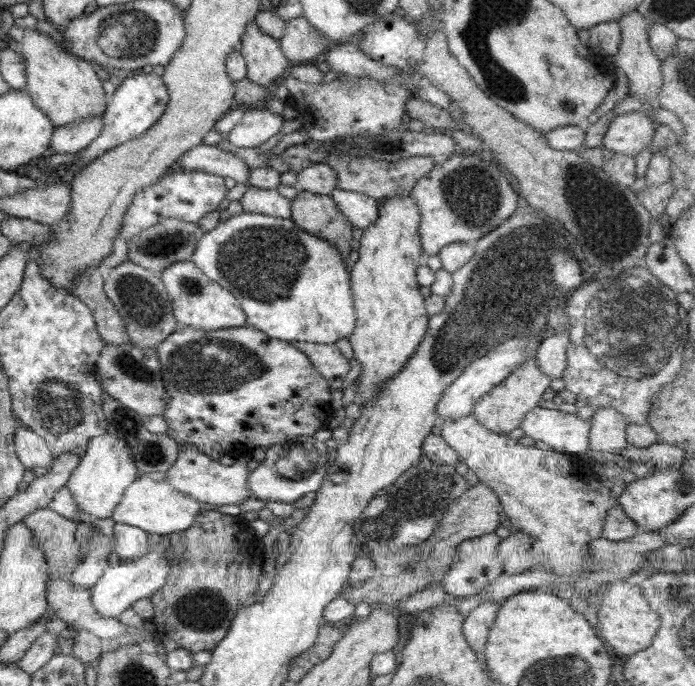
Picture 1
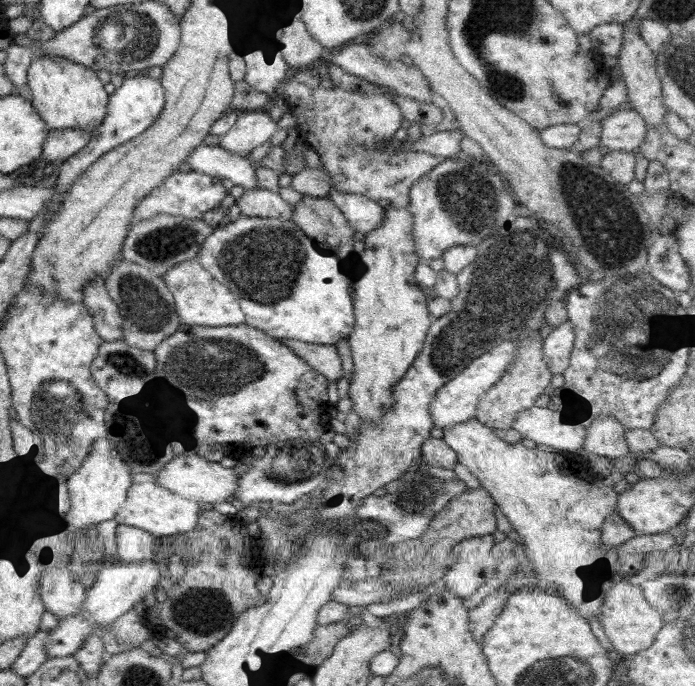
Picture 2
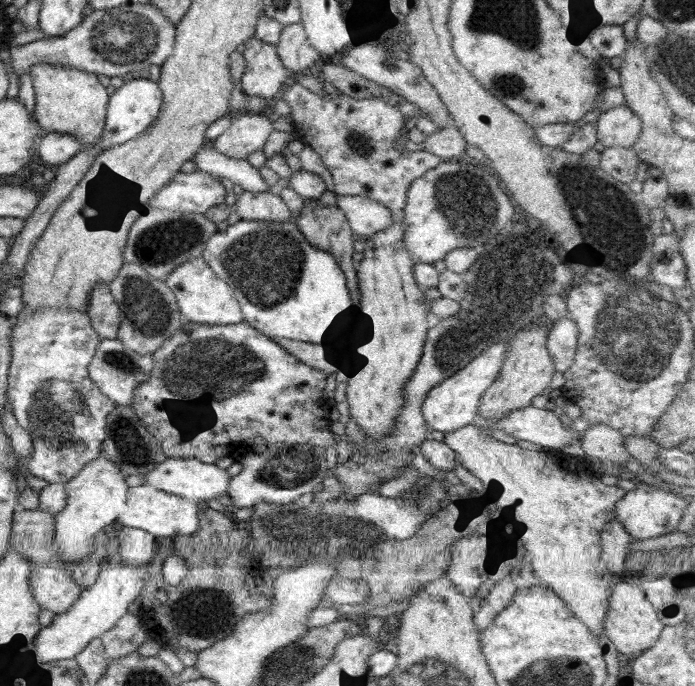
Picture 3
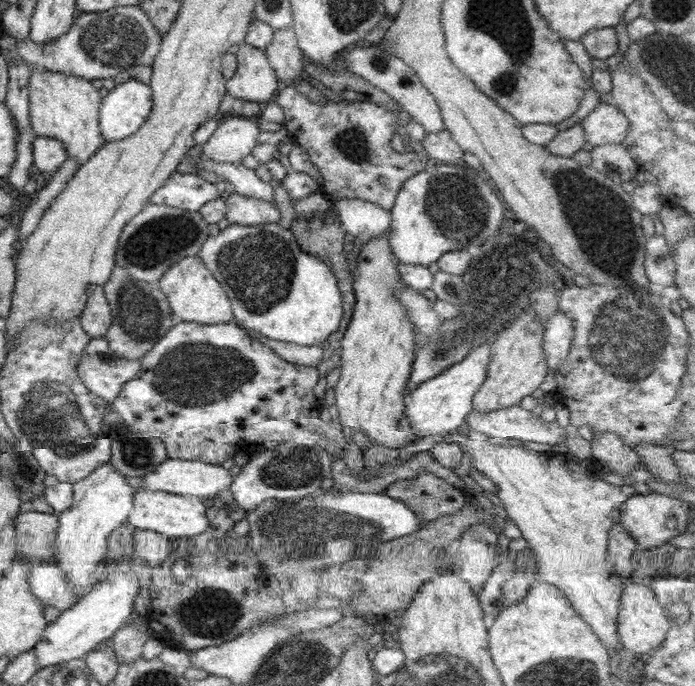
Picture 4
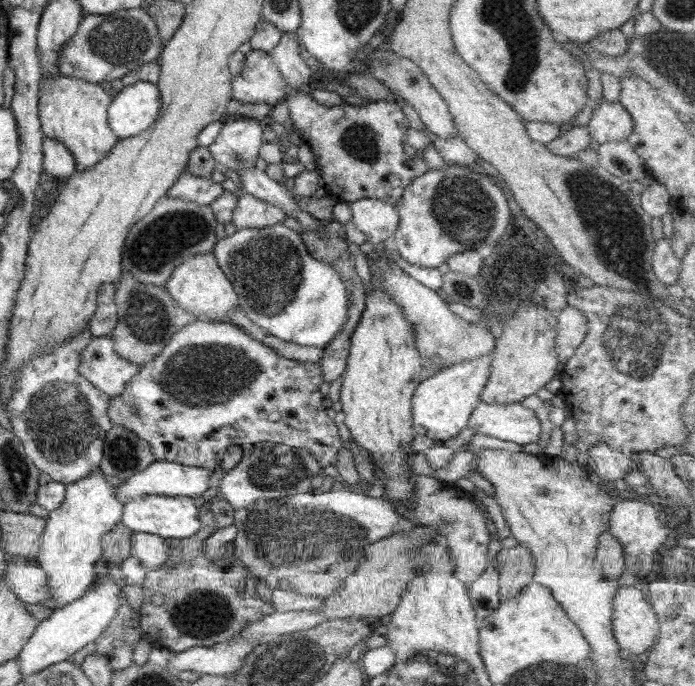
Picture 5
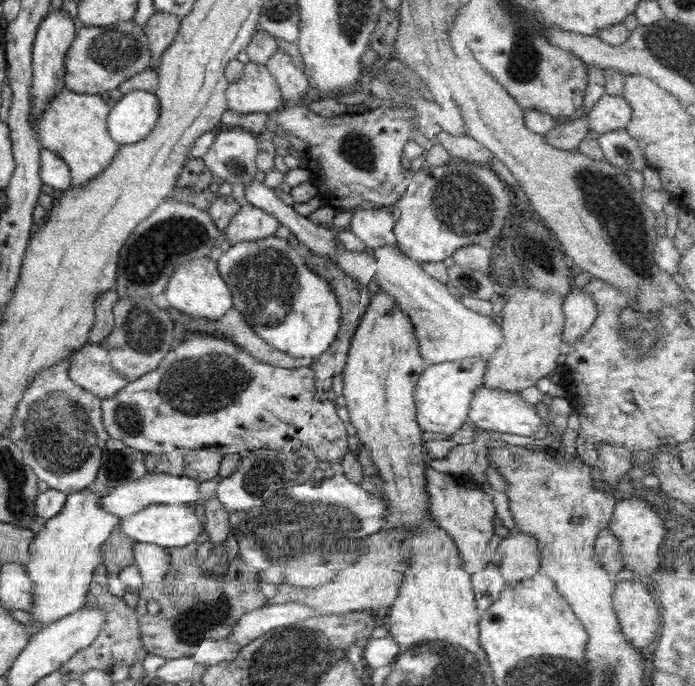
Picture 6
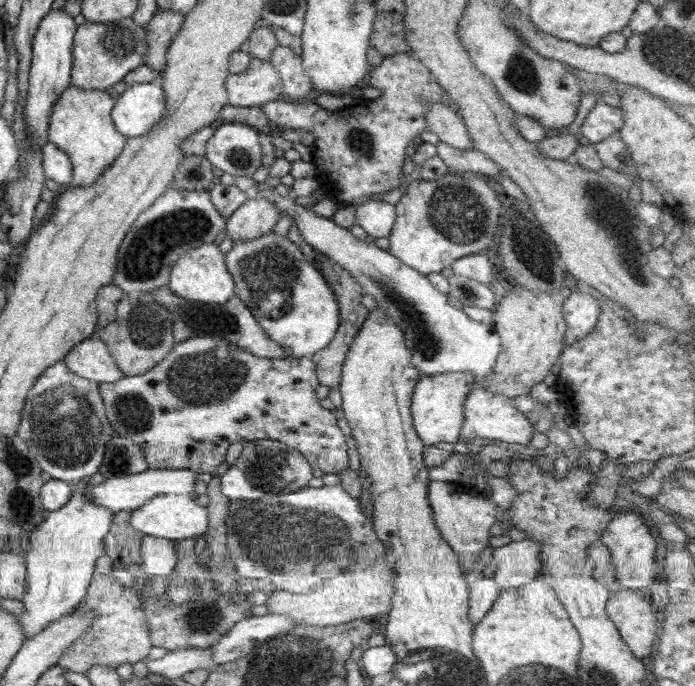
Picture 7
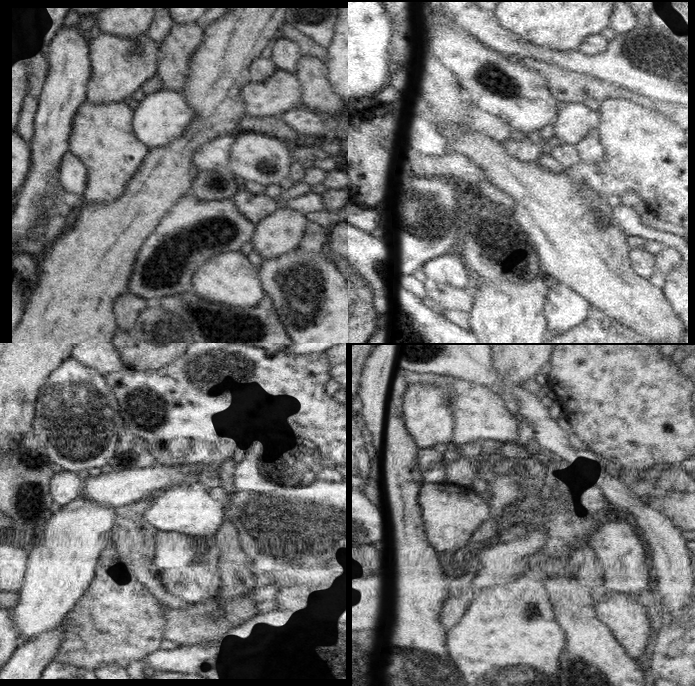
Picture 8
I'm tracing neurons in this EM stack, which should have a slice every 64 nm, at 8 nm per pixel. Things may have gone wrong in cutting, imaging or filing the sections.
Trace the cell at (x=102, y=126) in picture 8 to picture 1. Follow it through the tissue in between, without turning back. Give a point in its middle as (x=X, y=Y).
(x=66, y=89)

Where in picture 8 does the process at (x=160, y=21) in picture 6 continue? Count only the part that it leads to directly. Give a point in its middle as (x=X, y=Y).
(x=173, y=54)

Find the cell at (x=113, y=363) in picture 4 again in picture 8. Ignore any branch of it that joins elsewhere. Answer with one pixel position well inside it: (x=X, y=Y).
(x=94, y=351)

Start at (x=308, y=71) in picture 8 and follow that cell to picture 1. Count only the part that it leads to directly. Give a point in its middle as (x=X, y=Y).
(x=301, y=44)

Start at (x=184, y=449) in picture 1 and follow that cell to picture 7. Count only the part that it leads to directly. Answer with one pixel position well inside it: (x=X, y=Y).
(x=122, y=494)

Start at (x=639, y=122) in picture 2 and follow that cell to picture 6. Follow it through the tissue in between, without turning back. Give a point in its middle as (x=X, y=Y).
(x=611, y=113)

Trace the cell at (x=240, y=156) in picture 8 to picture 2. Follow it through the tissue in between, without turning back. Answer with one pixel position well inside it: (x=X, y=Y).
(x=252, y=130)

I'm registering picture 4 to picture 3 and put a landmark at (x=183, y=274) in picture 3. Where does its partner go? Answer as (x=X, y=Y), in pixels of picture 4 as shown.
(x=175, y=275)

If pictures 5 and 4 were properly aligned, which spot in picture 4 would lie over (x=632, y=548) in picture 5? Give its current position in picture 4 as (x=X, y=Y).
(x=640, y=547)

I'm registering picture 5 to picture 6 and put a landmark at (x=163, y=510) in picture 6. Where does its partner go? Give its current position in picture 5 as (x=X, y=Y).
(x=166, y=502)

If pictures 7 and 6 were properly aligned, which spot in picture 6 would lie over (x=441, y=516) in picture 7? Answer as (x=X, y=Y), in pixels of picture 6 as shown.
(x=444, y=508)

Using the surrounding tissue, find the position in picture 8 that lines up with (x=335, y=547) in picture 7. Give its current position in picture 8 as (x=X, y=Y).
(x=364, y=550)

